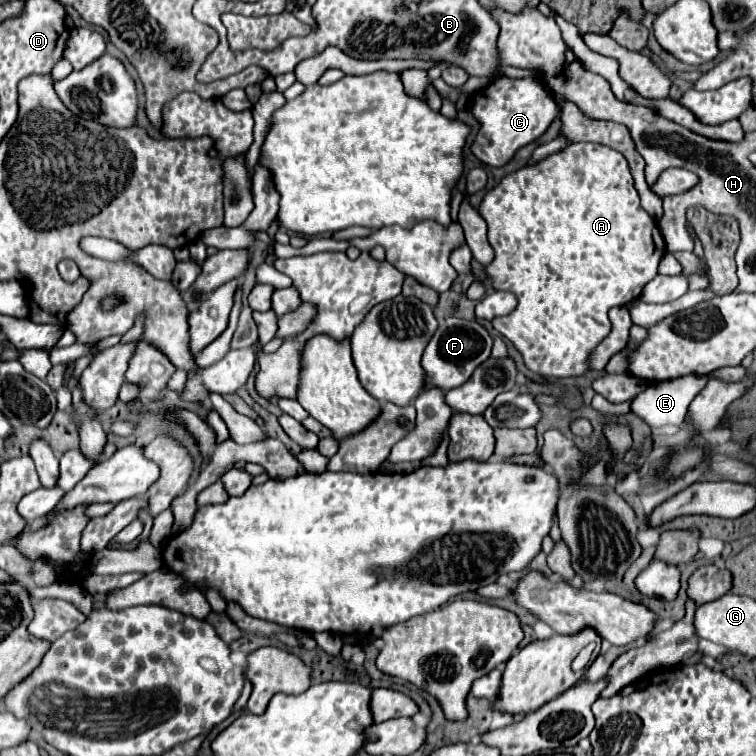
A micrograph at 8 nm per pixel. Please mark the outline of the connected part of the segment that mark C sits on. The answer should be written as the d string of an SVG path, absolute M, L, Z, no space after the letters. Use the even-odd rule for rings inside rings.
M498 78L492 80L484 90L472 94L472 114L480 122L480 130L472 142L472 152L478 160L490 166L504 166L518 148L538 140L548 126L562 114L560 106L552 102L552 94L544 90L540 78Z

